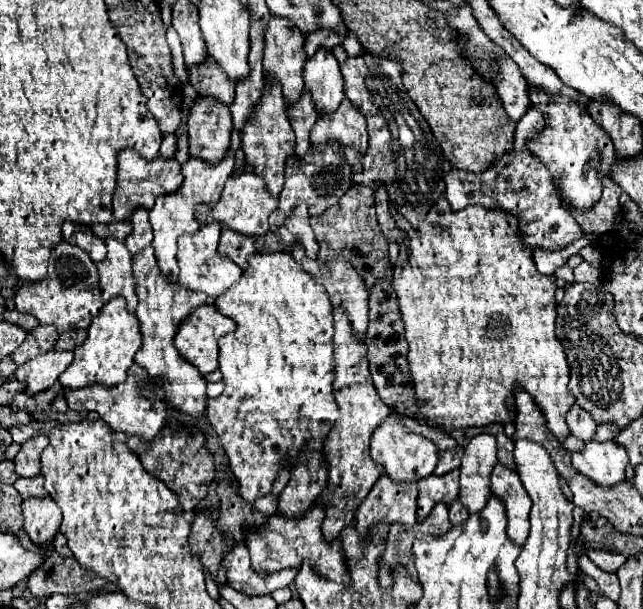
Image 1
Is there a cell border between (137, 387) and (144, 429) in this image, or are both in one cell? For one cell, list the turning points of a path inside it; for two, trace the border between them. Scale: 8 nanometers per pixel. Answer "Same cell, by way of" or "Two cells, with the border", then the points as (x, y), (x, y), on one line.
Same cell, by way of (135, 422)

